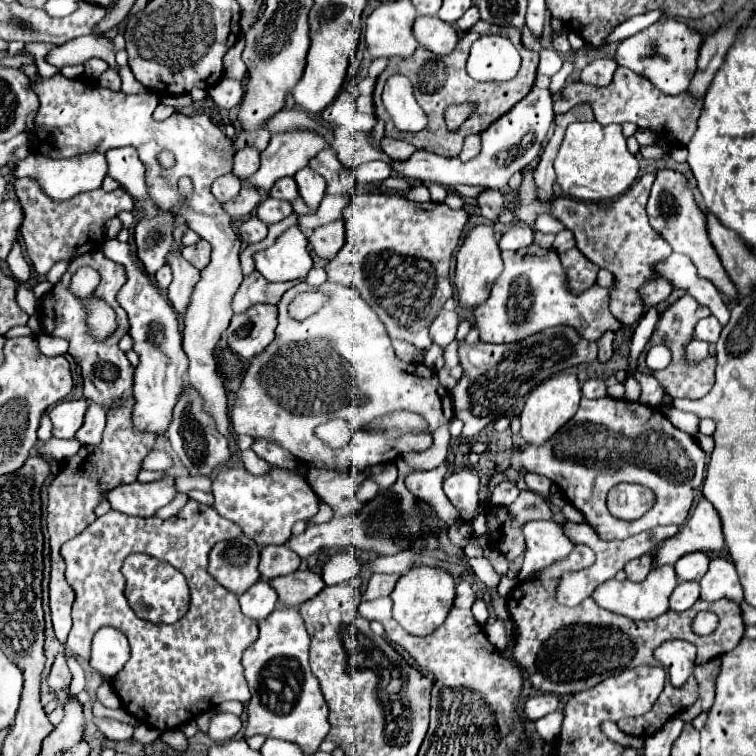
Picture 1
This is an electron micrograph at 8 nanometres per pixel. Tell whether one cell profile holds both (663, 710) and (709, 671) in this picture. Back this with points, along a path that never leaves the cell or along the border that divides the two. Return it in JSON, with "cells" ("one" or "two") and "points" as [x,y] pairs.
{"cells":"two","points":[[679,715],[685,708],[692,706],[698,700],[699,687],[697,679],[694,675]]}

